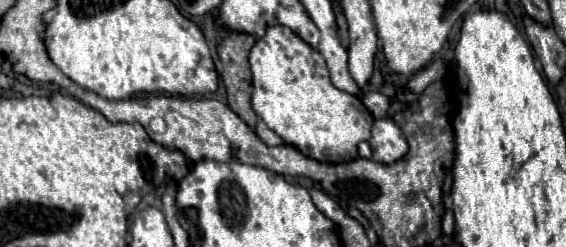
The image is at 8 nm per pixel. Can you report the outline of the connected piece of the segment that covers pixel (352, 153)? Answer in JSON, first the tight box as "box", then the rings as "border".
{"box":[249,25,371,163],"border":[[[269,25],[265,35],[257,39],[251,47],[249,63],[252,71],[251,103],[253,110],[269,129],[273,129],[285,145],[297,147],[303,155],[317,159],[321,163],[345,163],[357,159],[357,145],[371,139],[371,115],[363,103],[351,103],[353,97],[345,91],[333,87],[325,59],[319,51],[309,47],[301,37],[297,37],[285,25]]]}

